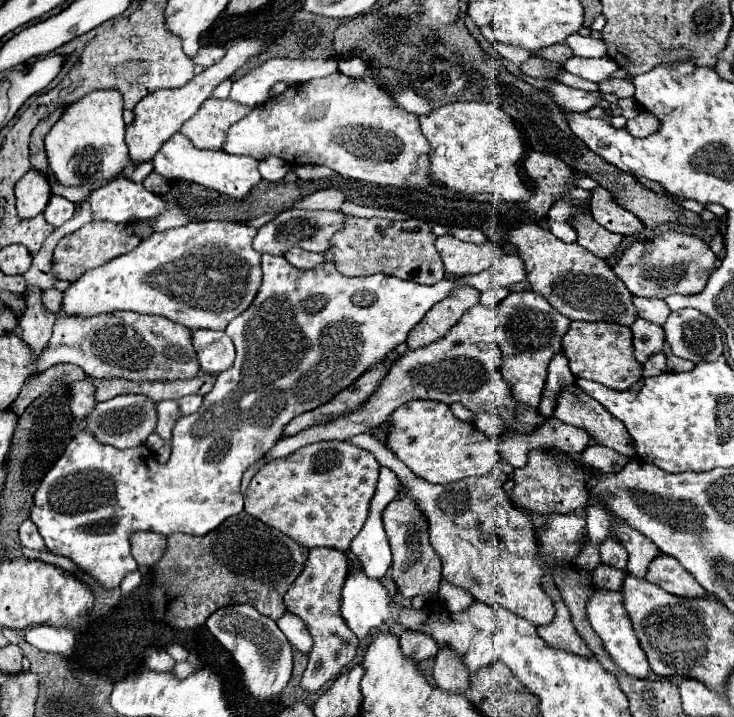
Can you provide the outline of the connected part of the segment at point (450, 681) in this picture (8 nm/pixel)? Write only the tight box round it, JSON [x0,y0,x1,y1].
[433,646,469,692]

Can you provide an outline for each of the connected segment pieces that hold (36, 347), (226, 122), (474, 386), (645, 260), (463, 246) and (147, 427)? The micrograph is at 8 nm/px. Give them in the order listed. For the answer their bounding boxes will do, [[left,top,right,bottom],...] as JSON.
[[19,286,57,358],[181,98,251,150],[263,304,545,460],[613,232,715,298],[435,236,503,276],[83,394,157,450]]

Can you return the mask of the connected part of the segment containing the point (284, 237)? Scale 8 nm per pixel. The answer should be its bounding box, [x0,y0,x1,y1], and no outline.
[253,210,345,256]

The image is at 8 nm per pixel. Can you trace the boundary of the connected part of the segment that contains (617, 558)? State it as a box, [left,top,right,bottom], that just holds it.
[599,538,627,570]

